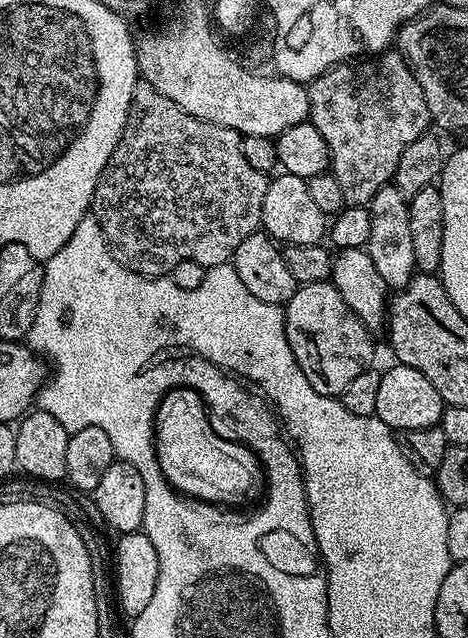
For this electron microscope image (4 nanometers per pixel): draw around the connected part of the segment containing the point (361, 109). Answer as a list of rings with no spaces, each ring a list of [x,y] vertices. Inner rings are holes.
[[[398,52],[342,62],[314,79],[308,89],[308,121],[328,144],[329,173],[336,176],[347,204],[366,206],[382,186],[393,183],[404,148],[431,129],[428,100],[424,100],[416,76]]]

